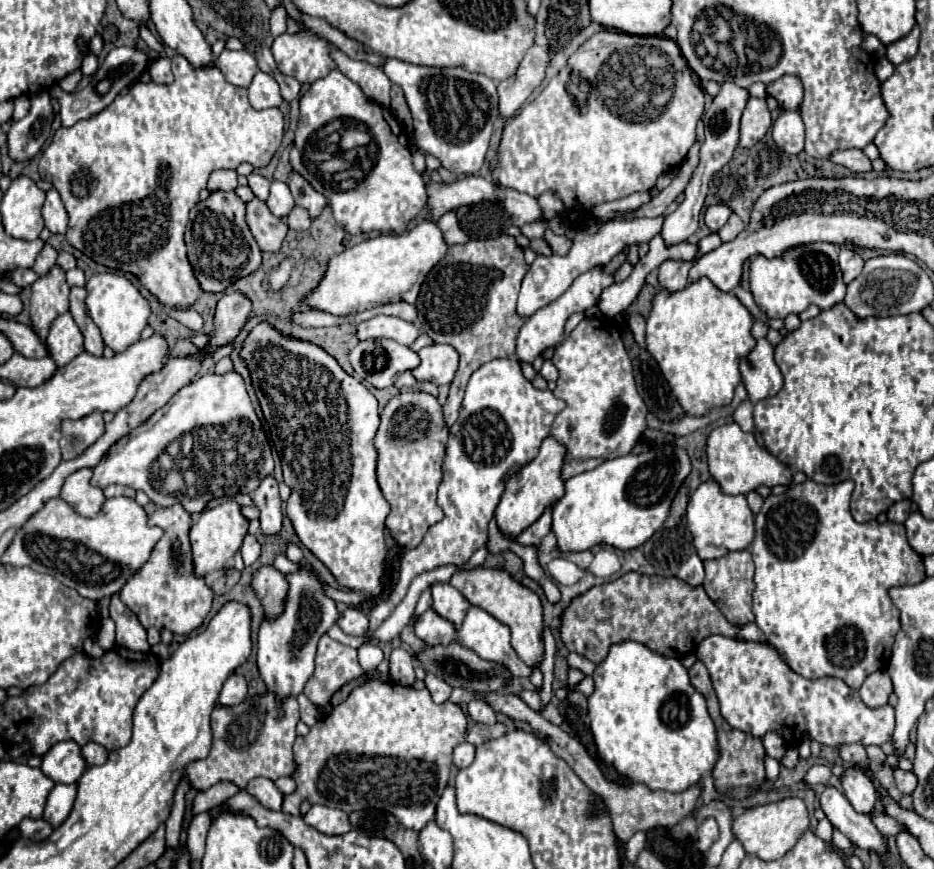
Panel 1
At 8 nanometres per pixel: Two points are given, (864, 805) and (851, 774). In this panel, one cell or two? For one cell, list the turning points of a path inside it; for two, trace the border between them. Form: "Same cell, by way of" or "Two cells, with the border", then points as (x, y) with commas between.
Same cell, by way of (853, 784)

